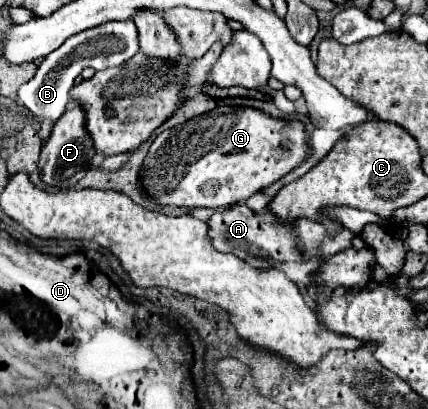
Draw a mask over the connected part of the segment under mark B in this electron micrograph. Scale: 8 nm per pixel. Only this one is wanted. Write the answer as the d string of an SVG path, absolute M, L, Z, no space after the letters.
M132 20L108 22L104 26L84 30L68 38L58 50L42 58L34 78L30 78L18 88L18 98L32 112L36 126L42 126L48 122L48 128L52 130L52 126L60 120L60 116L68 106L68 92L74 86L76 76L80 76L84 68L92 66L94 70L106 70L110 66L120 66L126 60L130 60L136 52L138 52L138 32Z

